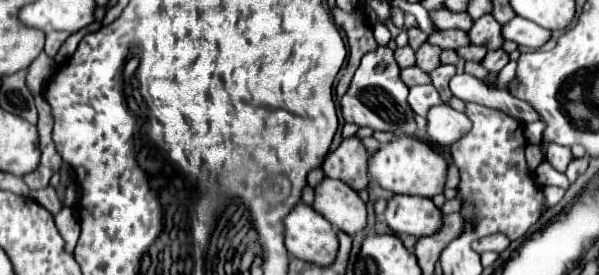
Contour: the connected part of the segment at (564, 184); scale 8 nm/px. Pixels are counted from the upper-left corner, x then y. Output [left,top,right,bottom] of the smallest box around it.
[534,161,568,190]

